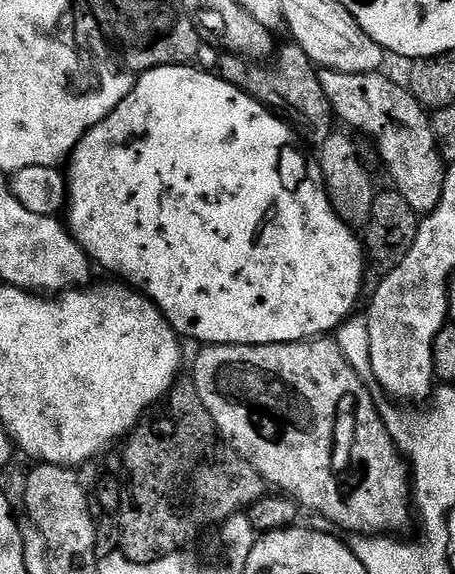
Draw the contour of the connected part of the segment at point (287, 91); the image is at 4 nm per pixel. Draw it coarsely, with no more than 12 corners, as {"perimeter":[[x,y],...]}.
{"perimeter":[[287,43],[275,69],[234,55],[218,76],[321,147],[337,118],[319,73]]}

